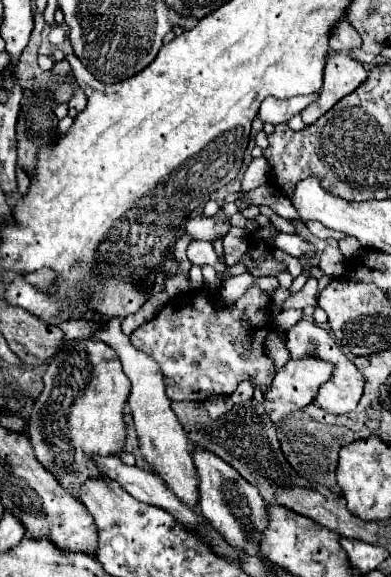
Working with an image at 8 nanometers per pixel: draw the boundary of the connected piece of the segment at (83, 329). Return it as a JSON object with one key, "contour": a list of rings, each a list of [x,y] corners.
{"contour":[[[69,319],[69,321],[63,321],[59,325],[59,329],[65,333],[65,341],[69,341],[69,339],[81,339],[81,337],[91,337],[93,323],[91,321]]]}

